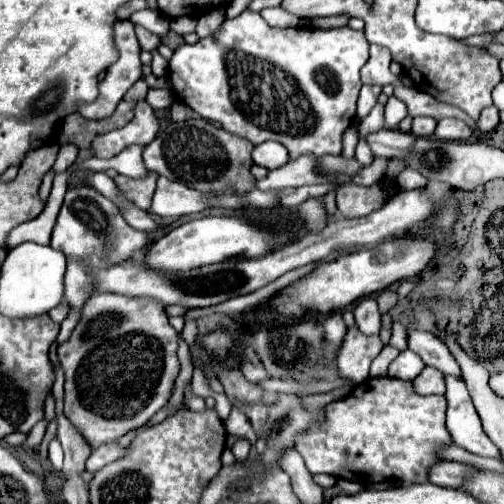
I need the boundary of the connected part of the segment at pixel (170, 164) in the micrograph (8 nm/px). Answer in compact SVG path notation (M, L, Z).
M204 118L168 122L158 136L144 148L144 164L150 172L164 176L168 180L178 180L198 192L224 192L232 190L242 196L256 188L256 180L250 174L254 162L250 162L250 152L254 144L240 136L214 126Z

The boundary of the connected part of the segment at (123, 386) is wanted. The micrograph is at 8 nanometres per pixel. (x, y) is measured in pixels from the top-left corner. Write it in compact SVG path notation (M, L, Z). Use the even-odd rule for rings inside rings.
M94 294L90 296L90 300L86 300L86 304L82 306L82 316L74 328L74 332L70 334L70 338L60 344L58 348L58 360L62 364L66 382L64 382L64 416L74 424L74 428L84 436L84 440L90 444L90 448L98 448L102 444L110 444L114 440L118 440L120 436L138 430L140 426L144 426L162 406L168 404L172 392L174 392L174 382L176 376L180 372L180 362L178 362L178 332L174 328L170 328L168 324L168 316L164 312L164 306L158 304L156 300L142 300L142 298L126 298L126 296L118 296L118 294Z

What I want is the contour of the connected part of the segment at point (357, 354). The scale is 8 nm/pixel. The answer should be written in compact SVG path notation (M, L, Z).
M356 326L348 328L342 346L336 356L338 372L342 372L344 378L352 382L362 382L368 378L368 370L372 360L380 354L384 348L380 336L366 336Z

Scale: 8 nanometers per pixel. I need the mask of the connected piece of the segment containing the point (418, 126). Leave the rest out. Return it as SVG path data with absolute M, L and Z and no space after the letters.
M414 118L412 120L412 134L414 136L432 136L436 128L436 120L434 118Z

